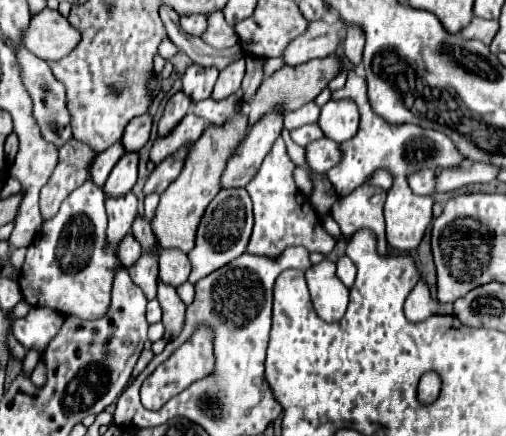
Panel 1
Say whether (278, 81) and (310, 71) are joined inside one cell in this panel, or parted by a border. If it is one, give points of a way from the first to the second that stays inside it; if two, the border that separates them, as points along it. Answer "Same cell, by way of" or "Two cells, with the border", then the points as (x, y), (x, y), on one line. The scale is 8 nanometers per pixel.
Same cell, by way of (285, 82)

